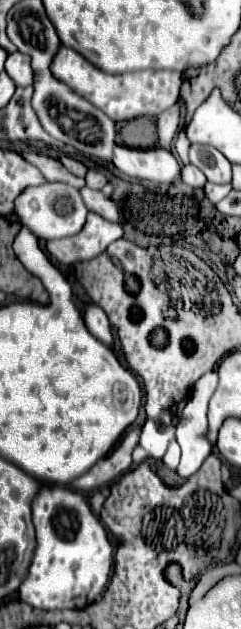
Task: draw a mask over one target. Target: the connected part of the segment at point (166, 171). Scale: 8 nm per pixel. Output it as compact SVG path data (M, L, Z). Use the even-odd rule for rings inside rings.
M116 145L112 163L130 177L154 181L158 185L172 183L180 175L180 163L170 151L162 147L130 149Z

